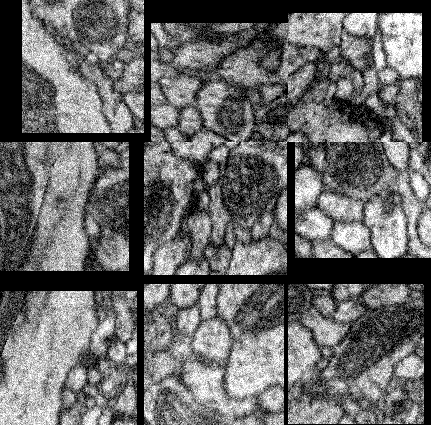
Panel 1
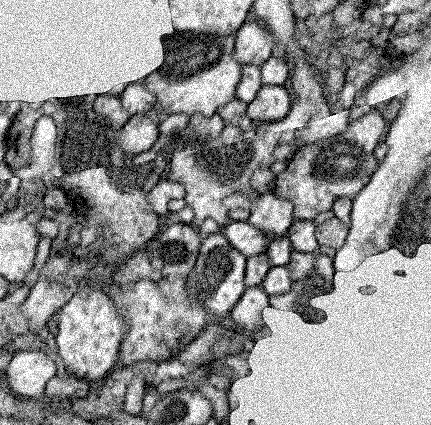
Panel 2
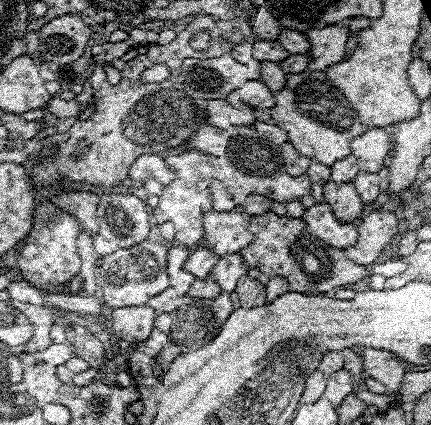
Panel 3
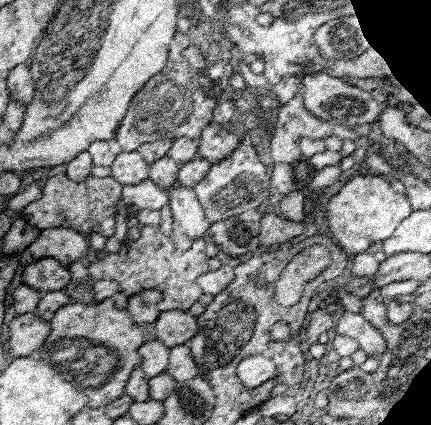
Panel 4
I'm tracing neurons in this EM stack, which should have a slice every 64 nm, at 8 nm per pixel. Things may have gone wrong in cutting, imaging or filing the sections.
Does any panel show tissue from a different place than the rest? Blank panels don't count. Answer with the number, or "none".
none

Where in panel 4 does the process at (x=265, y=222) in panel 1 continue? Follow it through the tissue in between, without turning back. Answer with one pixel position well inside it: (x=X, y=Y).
(x=142, y=309)

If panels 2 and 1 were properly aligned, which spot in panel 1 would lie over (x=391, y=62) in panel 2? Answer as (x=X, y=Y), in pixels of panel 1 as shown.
(x=79, y=361)

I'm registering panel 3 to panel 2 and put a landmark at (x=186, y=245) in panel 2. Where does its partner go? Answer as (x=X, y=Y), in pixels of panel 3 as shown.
(x=132, y=225)

